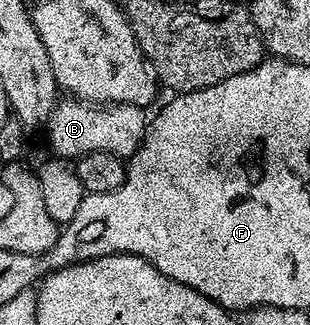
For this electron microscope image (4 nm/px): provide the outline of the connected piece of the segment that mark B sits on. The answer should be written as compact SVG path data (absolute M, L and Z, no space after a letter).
M61 99L49 117L49 145L61 159L76 159L88 153L111 153L122 159L132 157L141 146L148 125L146 110L140 105L121 104L98 107L76 99Z

